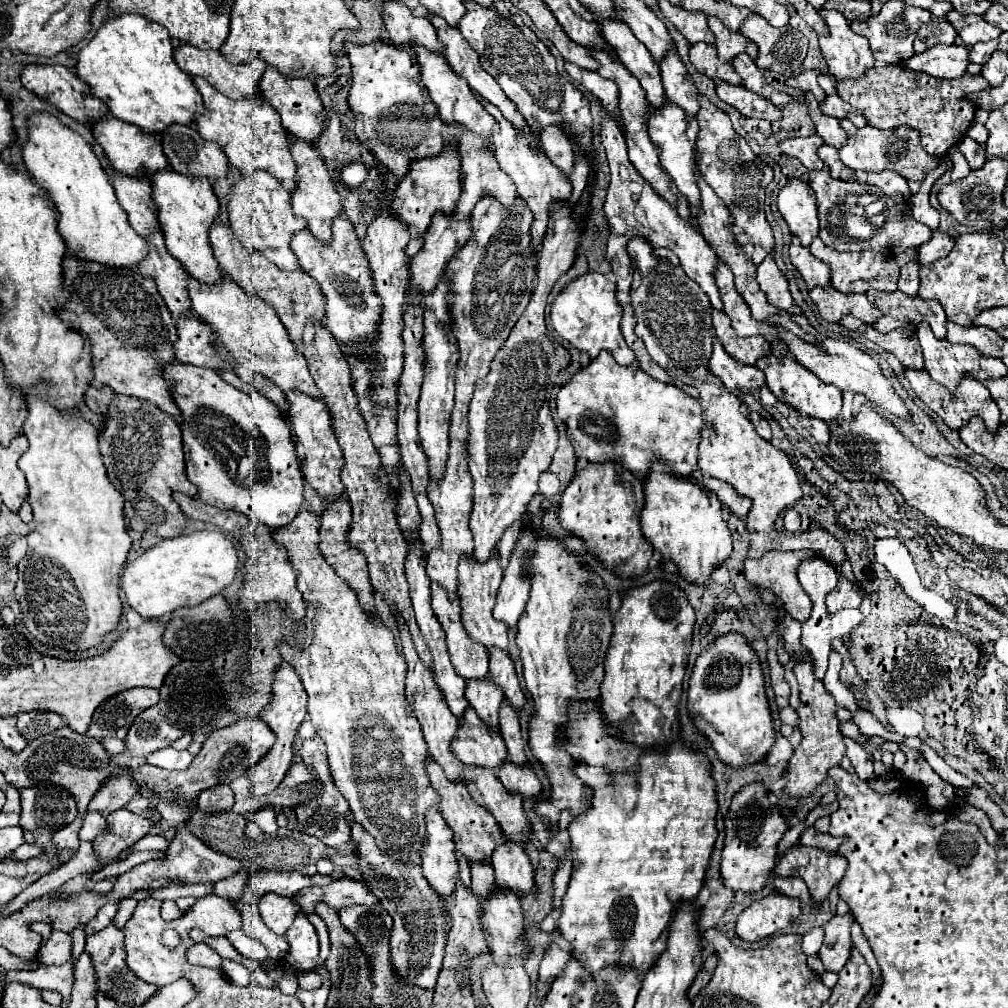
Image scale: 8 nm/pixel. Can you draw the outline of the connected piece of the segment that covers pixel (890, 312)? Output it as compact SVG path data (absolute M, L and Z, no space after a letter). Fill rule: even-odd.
M869 291L869 299L883 313L881 319L873 325L879 333L915 327L925 321L929 323L937 339L945 339L947 317L937 301L923 301L919 297L909 299L907 295L901 295L901 291L881 293L881 297L877 297L875 291Z

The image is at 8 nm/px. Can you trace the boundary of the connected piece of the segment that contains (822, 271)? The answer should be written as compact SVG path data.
M793 237L791 241L789 257L791 257L791 263L797 267L797 271L801 273L801 277L805 279L809 289L829 285L829 269L825 267L825 263L815 259L807 247L801 247L801 243L797 243L797 237Z

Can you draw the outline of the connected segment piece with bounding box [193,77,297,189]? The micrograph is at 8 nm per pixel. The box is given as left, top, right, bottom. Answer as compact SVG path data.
M195 77L193 83L199 89L207 109L207 115L199 115L195 121L195 127L201 133L201 137L207 141L215 141L221 147L221 151L227 155L229 163L237 167L241 173L253 173L263 169L275 175L285 184L286 189L291 189L290 185L294 183L285 183L285 181L295 181L297 165L289 153L289 137L281 125L281 117L277 115L277 111L269 103L265 103L261 95L255 95L253 99L233 101L221 95L201 77Z

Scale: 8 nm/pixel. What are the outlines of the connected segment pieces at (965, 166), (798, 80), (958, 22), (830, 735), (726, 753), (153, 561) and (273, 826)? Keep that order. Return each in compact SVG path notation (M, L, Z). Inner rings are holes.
M957 147L949 149L949 157L951 157L951 163L953 163L953 169L951 169L951 181L957 181L957 179L963 179L971 173L971 167L969 163L965 163L965 157L957 151Z
M803 70L801 71L801 75L797 75L793 81L795 81L795 87L799 87L799 89L804 92L812 92L818 103L823 103L826 94L817 82L817 77L820 73L821 72L817 70Z
M951 11L947 15L947 21L955 27L957 35L961 37L961 41L965 45L975 45L979 41L991 41L1001 35L1001 31L997 31L997 27L989 25L979 15L961 15L957 11Z
M805 655L803 663L795 665L793 673L795 673L797 683L799 683L801 703L797 707L797 715L799 715L797 727L799 727L803 739L793 749L793 755L787 763L787 769L785 769L787 785L783 791L785 791L785 795L799 799L799 797L813 795L817 785L825 781L827 771L841 763L841 759L845 757L845 743L843 743L843 735L839 733L839 719L835 717L835 699L825 691L823 683L815 679L811 657Z
M725 635L705 647L697 657L689 679L689 713L695 727L709 739L719 759L735 769L751 767L765 759L775 743L773 719L765 695L763 671L757 655L741 635ZM707 683L735 683L729 689L709 687Z
M195 531L189 535L181 535L177 539L165 539L147 549L135 561L129 561L121 575L121 589L125 593L125 603L137 611L143 619L159 619L167 613L173 613L181 607L195 607L205 599L221 593L233 579L239 567L237 551L233 543L219 531Z
M265 807L261 811L257 811L253 817L253 821L257 821L263 829L265 835L273 835L277 831L277 823L275 823L275 811L271 807Z

